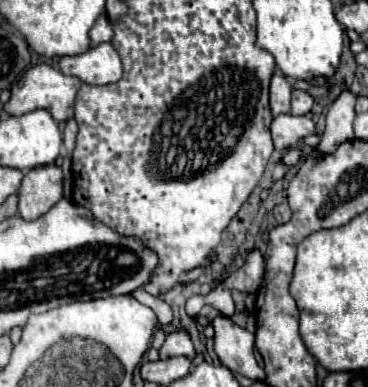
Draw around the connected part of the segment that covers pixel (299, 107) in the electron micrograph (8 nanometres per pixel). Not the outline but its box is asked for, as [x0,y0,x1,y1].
[290,88,314,114]

